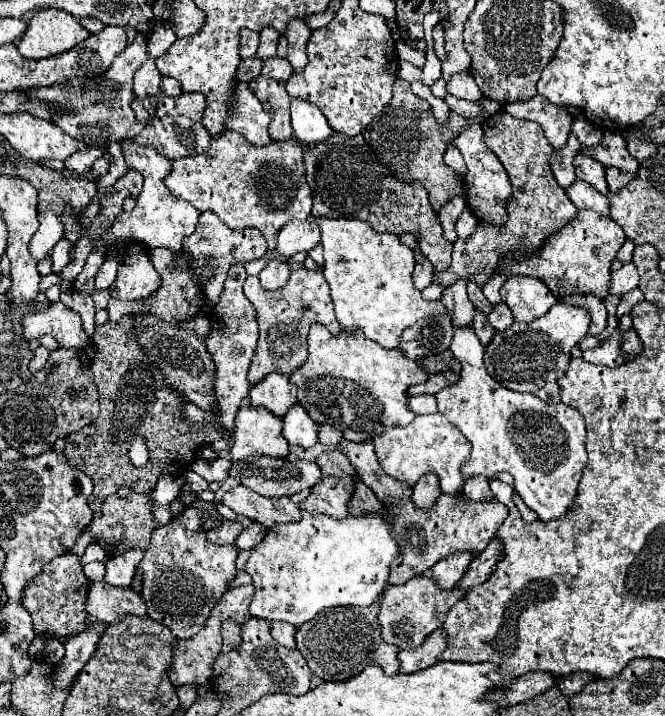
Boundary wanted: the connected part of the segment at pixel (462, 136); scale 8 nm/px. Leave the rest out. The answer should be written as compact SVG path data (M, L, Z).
M468 124L462 128L462 132L454 138L456 148L462 152L464 162L466 162L466 176L464 176L464 198L466 198L466 206L470 208L470 212L482 220L488 222L490 226L504 226L508 212L508 198L512 196L512 184L508 180L508 172L504 170L502 162L496 158L496 154L486 146L484 142L484 130L480 124Z

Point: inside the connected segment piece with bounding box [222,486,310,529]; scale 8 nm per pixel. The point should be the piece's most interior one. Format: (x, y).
(268, 511)

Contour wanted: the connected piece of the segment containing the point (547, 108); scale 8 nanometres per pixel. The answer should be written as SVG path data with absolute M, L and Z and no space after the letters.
M534 96L528 102L512 102L504 104L504 110L512 114L514 118L534 120L544 128L544 134L548 142L554 148L564 148L567 144L568 135L571 132L573 117L568 114L566 108L554 106L544 96Z

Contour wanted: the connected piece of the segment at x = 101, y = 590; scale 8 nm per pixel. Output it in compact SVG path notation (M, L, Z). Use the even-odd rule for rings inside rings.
M104 582L90 584L86 611L89 615L104 620L106 624L118 622L128 614L146 618L146 604L140 594L128 588L108 586Z

